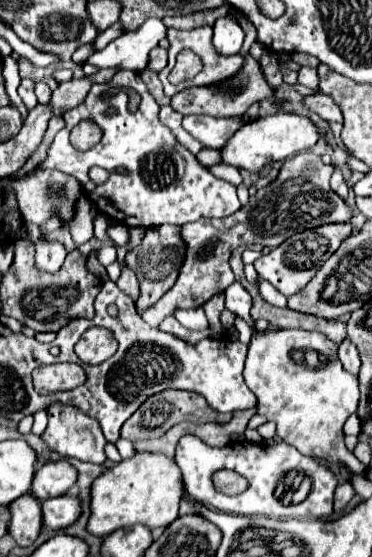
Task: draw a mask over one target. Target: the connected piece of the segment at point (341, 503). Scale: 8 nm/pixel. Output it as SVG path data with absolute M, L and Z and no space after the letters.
M342 482L342 484L338 484L338 488L336 488L336 496L334 496L334 512L340 514L340 512L344 510L344 506L352 500L354 494L356 494L356 492L354 492L354 488L352 488L350 482Z

